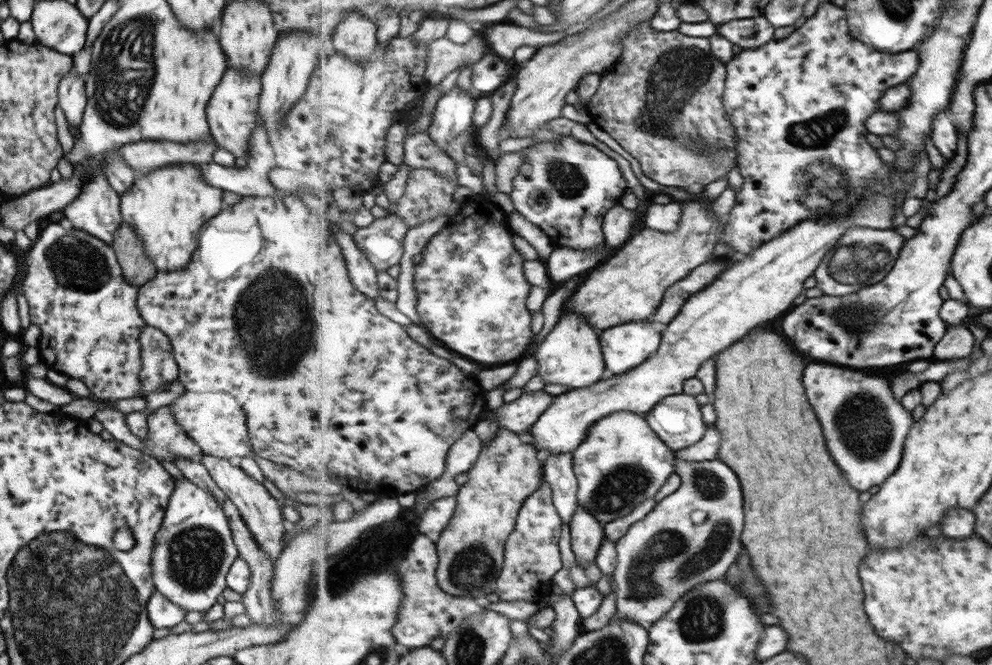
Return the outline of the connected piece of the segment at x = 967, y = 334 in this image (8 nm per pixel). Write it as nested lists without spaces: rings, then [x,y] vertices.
[[[948,325],[945,337],[940,340],[934,352],[935,360],[950,361],[965,358],[975,348],[975,336],[963,325]]]

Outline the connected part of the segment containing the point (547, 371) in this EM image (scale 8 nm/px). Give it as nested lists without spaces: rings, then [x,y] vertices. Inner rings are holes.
[[[562,309],[557,324],[555,324],[546,336],[534,355],[539,366],[537,375],[542,377],[545,385],[564,384],[570,386],[570,390],[584,389],[593,387],[594,384],[597,384],[601,379],[609,376],[604,359],[604,351],[602,344],[600,343],[600,336],[595,332],[595,329],[596,328],[590,323],[590,320],[587,317],[584,317],[581,313]]]

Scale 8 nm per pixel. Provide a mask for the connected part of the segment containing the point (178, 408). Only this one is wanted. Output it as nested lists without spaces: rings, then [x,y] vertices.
[[[185,391],[168,404],[177,424],[197,443],[202,454],[222,459],[247,456],[252,452],[244,410],[226,392]]]

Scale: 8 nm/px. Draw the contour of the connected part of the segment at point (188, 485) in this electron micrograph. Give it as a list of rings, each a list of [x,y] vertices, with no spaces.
[[[181,477],[175,480],[167,506],[164,508],[159,531],[153,536],[149,566],[151,566],[154,592],[165,596],[167,602],[181,608],[184,613],[206,612],[217,602],[221,590],[226,587],[225,576],[237,557],[238,553],[232,542],[227,517],[215,497],[193,484],[188,478]]]

